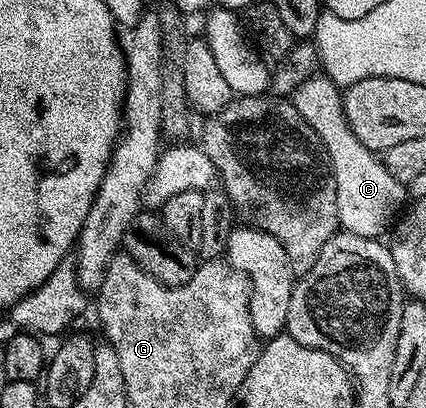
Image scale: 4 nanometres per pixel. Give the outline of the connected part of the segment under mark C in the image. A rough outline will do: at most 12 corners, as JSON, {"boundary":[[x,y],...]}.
{"boundary":[[312,75],[291,102],[322,143],[337,218],[384,236],[406,184],[355,136],[344,96]]}

